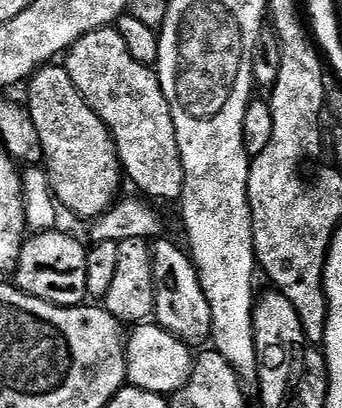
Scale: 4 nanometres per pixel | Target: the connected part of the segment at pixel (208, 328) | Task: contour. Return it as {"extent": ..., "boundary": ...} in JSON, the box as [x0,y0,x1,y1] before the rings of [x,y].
{"extent":[150,240,212,347],"boundary":[[[153,240],[150,245],[152,279],[156,287],[155,324],[161,325],[189,347],[203,346],[212,336],[212,316],[210,303],[200,286],[199,272],[185,250],[183,253],[174,242],[164,240]]]}

